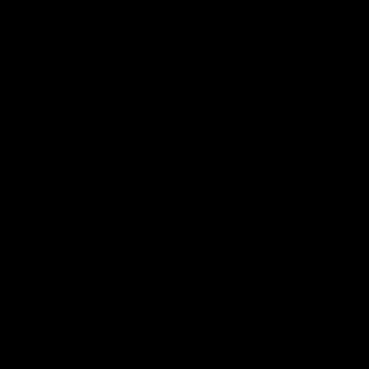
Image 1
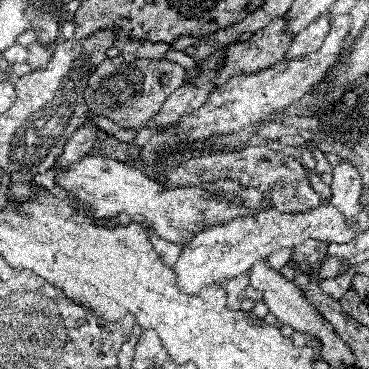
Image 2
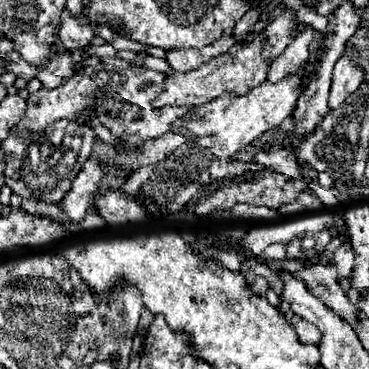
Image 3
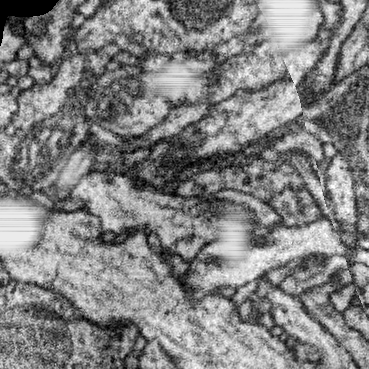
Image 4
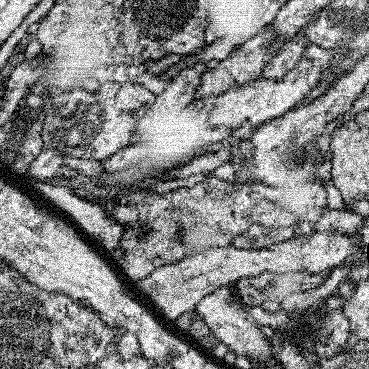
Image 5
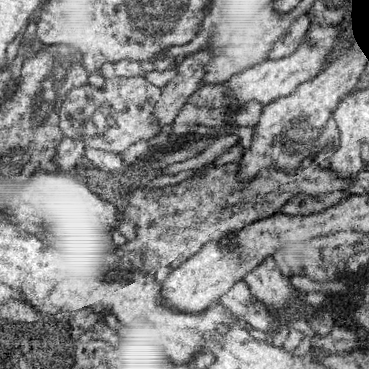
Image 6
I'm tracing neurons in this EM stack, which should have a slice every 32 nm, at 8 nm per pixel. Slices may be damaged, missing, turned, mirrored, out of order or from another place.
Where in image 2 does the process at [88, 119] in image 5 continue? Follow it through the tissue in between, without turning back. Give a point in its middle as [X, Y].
[130, 93]

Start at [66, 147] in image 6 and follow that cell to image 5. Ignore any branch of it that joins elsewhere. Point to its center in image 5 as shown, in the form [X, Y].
[47, 164]

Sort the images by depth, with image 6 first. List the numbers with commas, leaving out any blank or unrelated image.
6, 5, 2, 4, 3

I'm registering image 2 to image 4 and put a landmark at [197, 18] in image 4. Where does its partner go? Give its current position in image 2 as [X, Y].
[193, 6]

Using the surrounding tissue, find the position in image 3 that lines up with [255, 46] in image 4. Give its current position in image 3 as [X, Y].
[242, 46]

